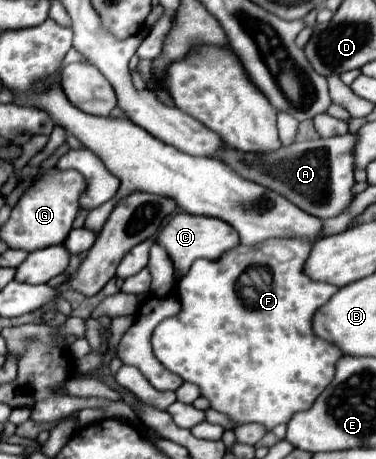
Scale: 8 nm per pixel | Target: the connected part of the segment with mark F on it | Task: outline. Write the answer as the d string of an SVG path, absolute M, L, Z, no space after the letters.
M272 239L272 241L266 241L266 243L260 243L256 247L244 247L244 245L238 245L230 251L226 251L220 259L216 261L208 261L208 259L198 259L192 263L190 271L178 281L178 295L180 295L180 303L182 303L182 309L178 315L174 317L168 317L164 319L156 329L154 329L154 335L152 335L152 349L154 349L154 355L156 359L166 367L170 369L172 373L180 375L184 381L188 383L194 383L200 387L200 393L202 397L206 397L210 401L210 407L216 409L218 413L224 413L230 421L232 421L232 429L240 427L240 425L246 425L246 423L258 423L258 425L264 425L268 431L272 431L276 425L280 423L288 423L288 419L296 413L296 411L304 411L308 409L316 397L324 391L326 385L330 385L330 381L334 379L334 365L336 361L342 357L342 351L332 345L332 343L326 343L322 339L318 339L314 333L312 333L312 315L318 307L322 307L336 291L338 287L330 285L330 283L316 283L314 279L306 277L304 273L304 263L306 263L306 257L310 255L310 241L304 241L304 239Z

